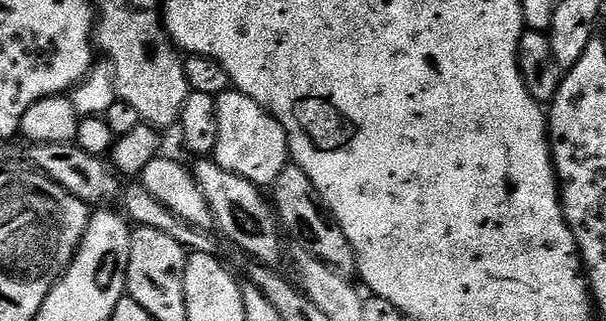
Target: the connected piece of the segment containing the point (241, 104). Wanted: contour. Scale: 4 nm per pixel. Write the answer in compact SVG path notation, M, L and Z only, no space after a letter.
M233 89L216 96L216 149L213 160L260 188L269 188L290 159L286 130L252 97Z

